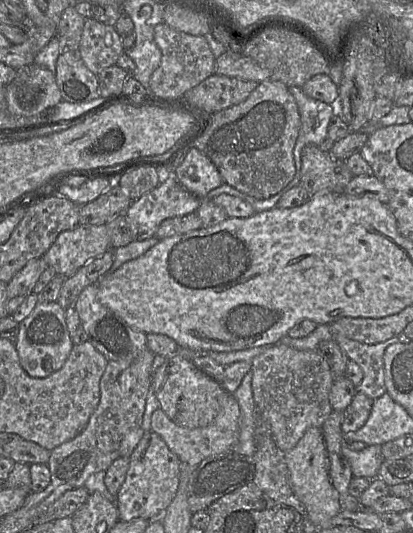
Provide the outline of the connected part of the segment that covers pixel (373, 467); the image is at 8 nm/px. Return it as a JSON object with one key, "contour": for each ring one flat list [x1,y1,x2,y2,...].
{"contour":[[344,442,343,454,348,461,354,477,367,477,371,480,378,476,382,462,385,460,381,450,382,445,367,445,356,451]]}

